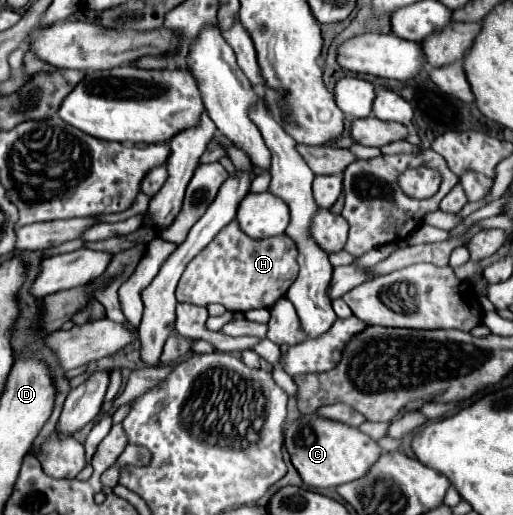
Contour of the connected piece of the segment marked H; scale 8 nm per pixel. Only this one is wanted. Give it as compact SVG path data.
M230 221L202 253L198 253L186 267L180 277L176 299L178 303L194 303L194 305L210 305L220 303L226 311L246 313L258 307L272 307L280 297L286 295L290 283L294 283L298 275L296 263L296 245L294 241L284 237L270 239L250 239L238 227L238 221Z

